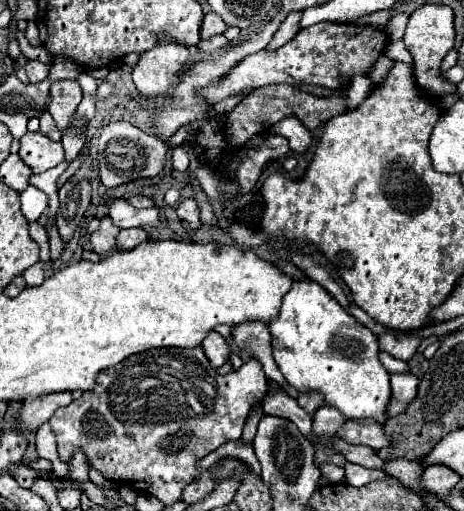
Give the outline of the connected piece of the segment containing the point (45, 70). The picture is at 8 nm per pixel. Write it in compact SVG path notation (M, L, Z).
M38 60L27 61L25 69L27 69L27 77L29 77L29 81L31 81L31 83L43 81L43 79L49 75L49 67Z

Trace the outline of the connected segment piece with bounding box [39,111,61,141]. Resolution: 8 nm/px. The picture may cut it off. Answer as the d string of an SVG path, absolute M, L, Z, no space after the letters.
M49 111L47 113L43 113L43 117L41 117L41 127L39 127L39 131L45 135L45 137L49 137L49 139L53 139L53 141L59 141L61 139L61 133L59 133L59 129L55 127L55 121L53 121L53 117L49 115Z

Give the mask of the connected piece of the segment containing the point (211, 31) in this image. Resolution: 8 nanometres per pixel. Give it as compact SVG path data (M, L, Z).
M207 13L205 15L205 19L203 19L203 25L201 25L201 39L209 39L209 37L213 37L213 35L217 35L217 33L223 33L227 29L227 25L225 25L225 21L217 15L217 13Z

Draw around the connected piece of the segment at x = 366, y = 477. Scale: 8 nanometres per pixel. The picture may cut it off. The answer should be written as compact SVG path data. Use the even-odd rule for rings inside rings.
M347 463L343 469L345 469L347 483L353 485L353 487L363 487L369 481L377 481L377 479L387 479L389 477L387 473L381 473L381 469L367 469L367 467L361 467L361 465L355 465L355 463Z

